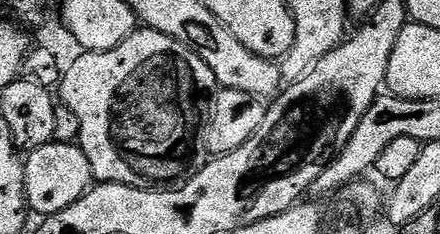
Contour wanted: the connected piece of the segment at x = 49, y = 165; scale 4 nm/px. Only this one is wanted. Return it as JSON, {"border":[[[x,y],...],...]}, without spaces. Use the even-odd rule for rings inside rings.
{"border":[[[52,142],[40,145],[40,149],[29,152],[24,159],[24,193],[26,206],[38,217],[55,215],[60,209],[68,209],[80,197],[84,197],[95,182],[92,165],[88,165],[88,157],[84,157],[82,148],[77,142]]]}

